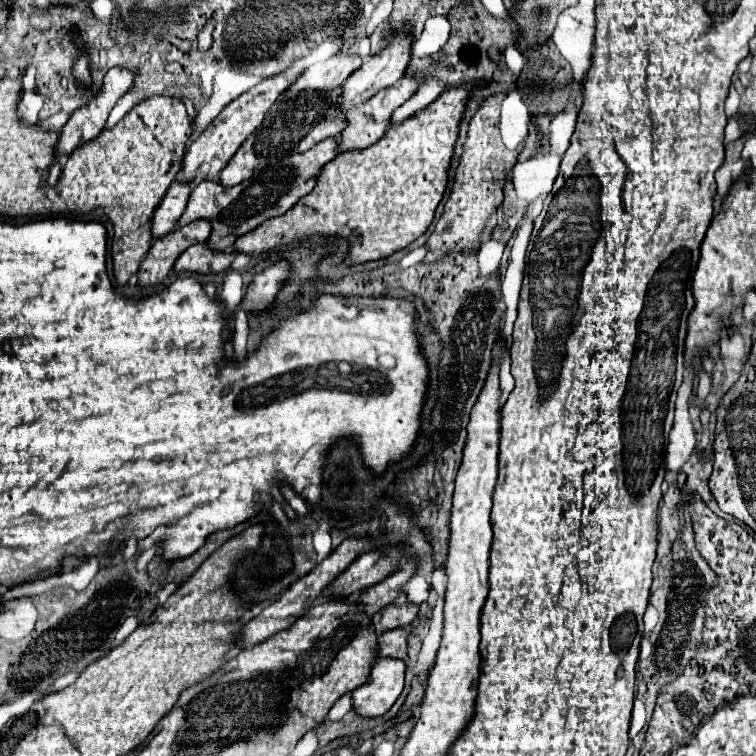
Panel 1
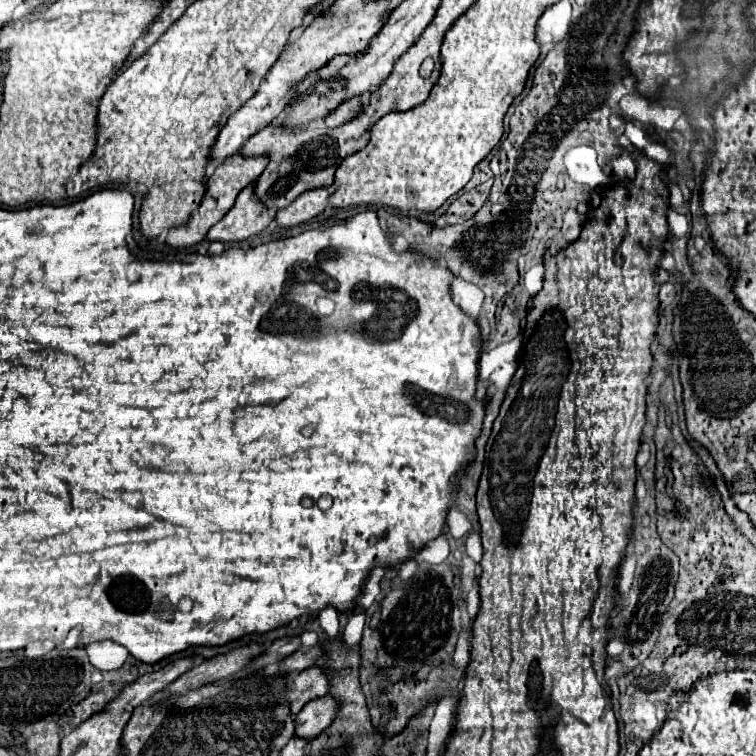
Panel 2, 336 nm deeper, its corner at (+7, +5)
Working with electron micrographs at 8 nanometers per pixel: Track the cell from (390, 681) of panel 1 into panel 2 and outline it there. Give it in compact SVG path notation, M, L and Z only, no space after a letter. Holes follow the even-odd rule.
M325 694L315 702L307 702L307 706L295 716L295 732L311 740L331 726L331 718L335 718L335 698L327 698Z

